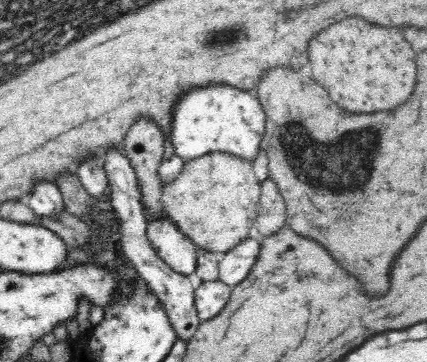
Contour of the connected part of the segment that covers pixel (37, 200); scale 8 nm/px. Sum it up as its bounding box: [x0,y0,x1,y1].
[28,181,66,217]

